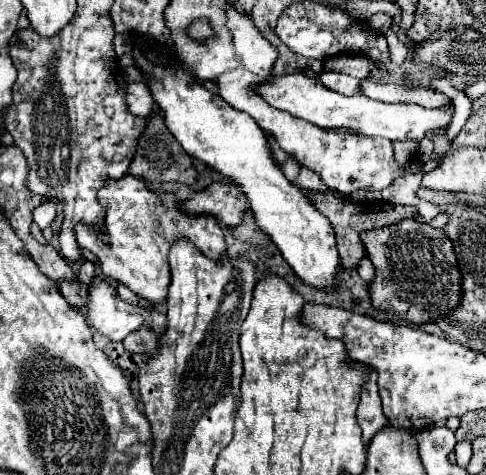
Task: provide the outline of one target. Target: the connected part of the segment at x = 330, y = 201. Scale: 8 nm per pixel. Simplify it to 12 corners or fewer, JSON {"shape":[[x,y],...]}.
{"shape":[[318,193],[340,265],[364,257],[360,231],[412,217],[416,207],[386,201],[338,201]]}

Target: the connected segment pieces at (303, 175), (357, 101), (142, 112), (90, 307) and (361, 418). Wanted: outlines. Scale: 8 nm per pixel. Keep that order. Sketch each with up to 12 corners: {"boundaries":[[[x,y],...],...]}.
{"boundaries":[[[302,167],[294,181],[302,189],[328,191],[314,171]],[[304,73],[256,91],[324,129],[390,141],[444,133],[454,107],[340,95]],[[144,83],[126,85],[128,109],[148,117],[154,105]],[[94,275],[86,321],[94,333],[122,341],[142,323],[164,331],[164,315],[124,301]],[[370,365],[364,371],[358,425],[364,445],[388,423],[378,395],[378,373]]]}

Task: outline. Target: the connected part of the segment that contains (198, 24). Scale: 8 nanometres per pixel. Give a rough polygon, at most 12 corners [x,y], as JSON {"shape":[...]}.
{"shape":[[206,19],[192,23],[190,35],[202,39],[212,35]]}

